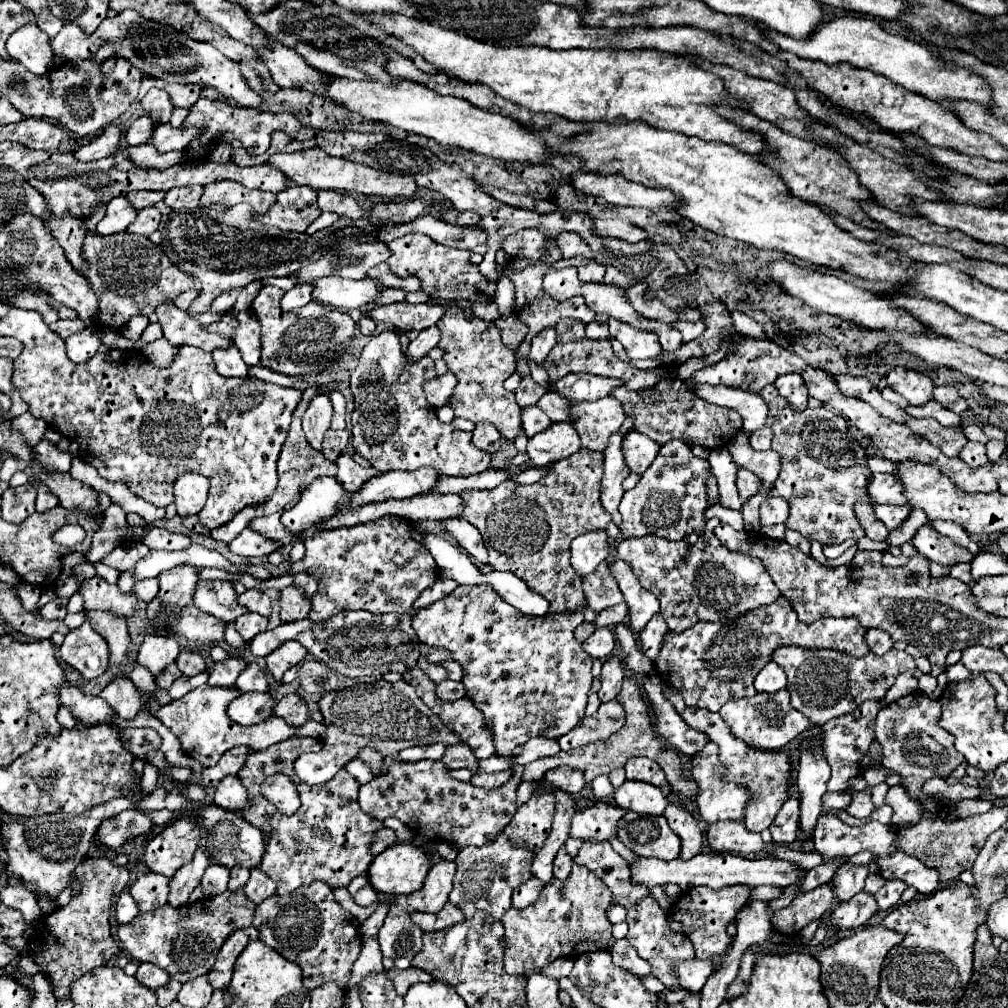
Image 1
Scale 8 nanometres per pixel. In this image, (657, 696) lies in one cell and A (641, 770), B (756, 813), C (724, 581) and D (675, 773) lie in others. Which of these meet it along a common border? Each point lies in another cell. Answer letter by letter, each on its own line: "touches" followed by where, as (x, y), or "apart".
A: apart
B: touches (682, 717)
C: apart
D: touches (665, 740)

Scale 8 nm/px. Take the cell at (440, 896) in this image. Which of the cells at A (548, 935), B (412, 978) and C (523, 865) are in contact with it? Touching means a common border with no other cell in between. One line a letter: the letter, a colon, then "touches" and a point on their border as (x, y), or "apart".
A: apart
B: apart
C: touches (453, 880)

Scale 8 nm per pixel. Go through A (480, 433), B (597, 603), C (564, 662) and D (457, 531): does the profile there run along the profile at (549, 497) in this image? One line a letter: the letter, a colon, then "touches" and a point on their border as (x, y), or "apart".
A: apart
B: touches (582, 591)
C: touches (564, 610)
D: touches (480, 535)

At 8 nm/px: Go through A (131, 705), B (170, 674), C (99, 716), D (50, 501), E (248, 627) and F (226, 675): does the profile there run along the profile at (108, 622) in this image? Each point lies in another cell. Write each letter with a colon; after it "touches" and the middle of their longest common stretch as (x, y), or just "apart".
A: touches (106, 684)
B: apart
C: touches (87, 693)
D: apart
E: apart
F: apart

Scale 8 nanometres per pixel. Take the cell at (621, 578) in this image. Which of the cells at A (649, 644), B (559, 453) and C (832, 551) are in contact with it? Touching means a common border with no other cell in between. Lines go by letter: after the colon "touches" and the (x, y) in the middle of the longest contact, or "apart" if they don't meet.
A: touches (647, 623)
B: apart
C: apart

